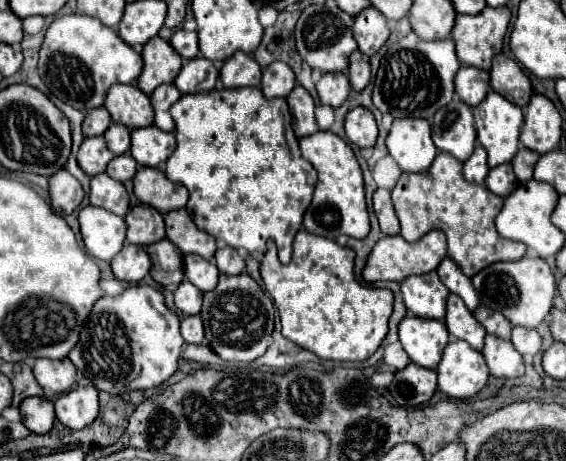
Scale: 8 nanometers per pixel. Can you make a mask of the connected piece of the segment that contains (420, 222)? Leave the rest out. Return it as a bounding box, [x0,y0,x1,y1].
[391,152,527,278]

